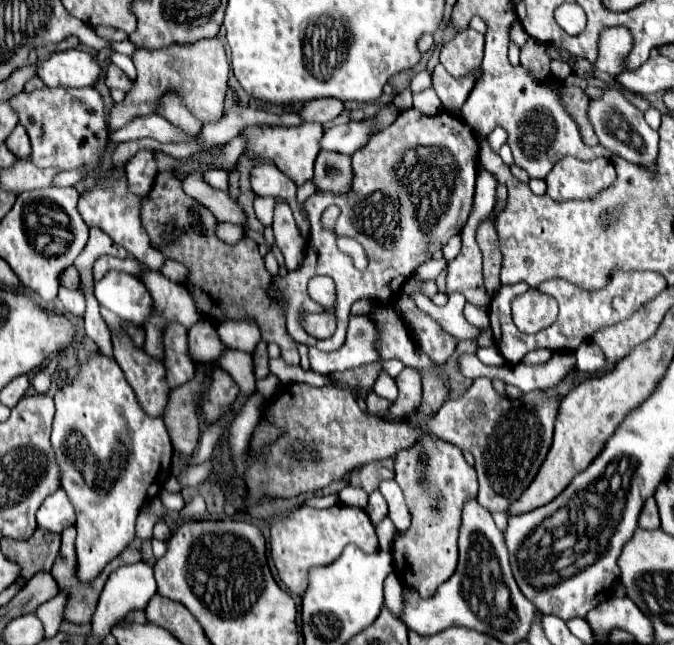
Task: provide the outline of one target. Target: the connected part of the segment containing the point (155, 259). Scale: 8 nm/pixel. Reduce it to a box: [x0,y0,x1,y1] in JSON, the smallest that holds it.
[78,172,164,270]

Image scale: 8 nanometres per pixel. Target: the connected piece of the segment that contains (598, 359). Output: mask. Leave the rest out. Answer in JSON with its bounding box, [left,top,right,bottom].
[576,340,604,372]

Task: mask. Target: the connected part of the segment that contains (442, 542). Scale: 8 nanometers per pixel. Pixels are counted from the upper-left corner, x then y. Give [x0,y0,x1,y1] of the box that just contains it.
[394,434,478,598]

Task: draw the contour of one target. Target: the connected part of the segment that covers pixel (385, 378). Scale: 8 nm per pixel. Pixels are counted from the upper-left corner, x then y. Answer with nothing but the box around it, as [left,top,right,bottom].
[372,372,398,400]

